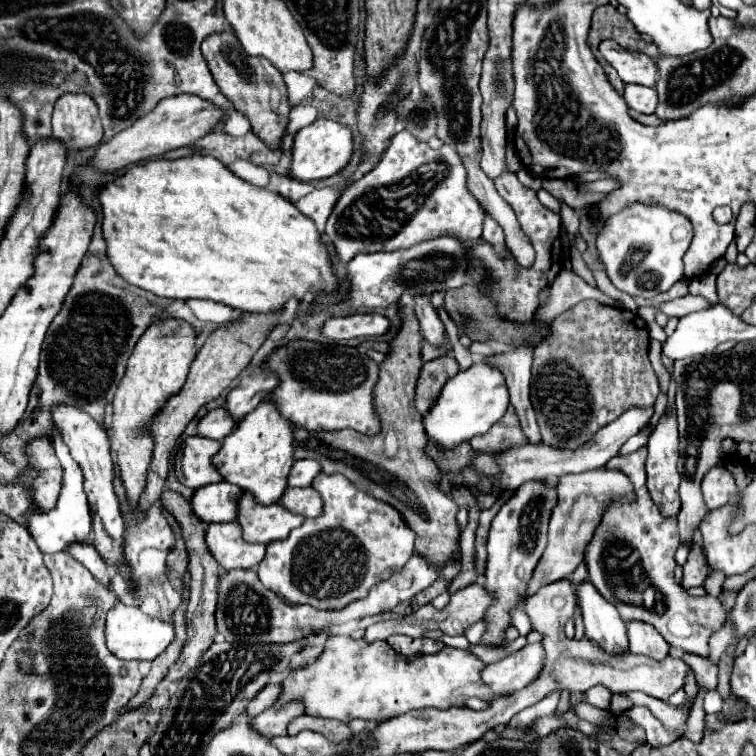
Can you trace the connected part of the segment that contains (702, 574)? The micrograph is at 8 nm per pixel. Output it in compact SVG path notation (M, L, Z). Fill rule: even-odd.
M692 545L688 561L684 563L684 573L682 573L682 587L700 587L702 581L708 575L708 565L702 555L702 549L698 545Z

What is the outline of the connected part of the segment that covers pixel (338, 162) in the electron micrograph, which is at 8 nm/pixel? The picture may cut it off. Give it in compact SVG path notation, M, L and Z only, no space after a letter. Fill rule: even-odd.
M318 117L308 127L300 129L294 137L292 147L292 165L290 175L296 181L312 181L312 179L324 179L336 175L340 169L346 167L352 155L352 133L346 125L340 125L336 121Z

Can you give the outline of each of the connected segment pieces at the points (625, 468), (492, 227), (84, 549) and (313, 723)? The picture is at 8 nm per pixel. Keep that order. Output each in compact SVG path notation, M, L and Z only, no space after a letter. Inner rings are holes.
M640 447L638 451L626 455L626 457L614 457L610 459L604 469L618 469L622 471L634 485L634 495L636 499L616 499L612 501L596 531L594 531L594 537L592 541L586 545L586 551L584 551L584 563L586 563L586 569L588 569L588 579L592 581L594 587L602 587L602 595L606 599L610 599L610 603L614 603L618 609L620 609L620 617L622 619L644 619L644 621L650 621L652 619L652 625L658 629L658 633L662 633L662 637L672 645L672 647L678 647L678 649L684 649L688 653L696 653L696 655L702 655L706 657L708 655L708 637L712 635L712 631L716 631L718 627L724 625L724 619L726 619L726 613L724 613L724 607L720 603L718 597L690 597L676 581L674 581L674 567L676 567L676 561L674 561L674 553L680 545L680 535L678 535L678 519L676 517L664 517L658 507L652 503L650 495L648 495L648 489L646 489L646 471L644 471L644 461L646 461L646 447ZM654 585L654 607L646 607L644 601L642 605L636 605L636 603L626 603L624 599L624 591L618 593L616 589L642 589L642 593Z
M484 209L484 229L482 229L482 237L484 241L492 243L496 247L496 251L500 251L500 255L506 255L506 247L504 247L504 231L502 227L490 217L490 213Z
M80 541L80 543L70 543L64 549L66 555L70 555L72 559L76 559L78 563L82 563L104 587L108 587L110 581L110 569L106 567L104 559L100 557L100 553L96 551L96 547L88 541Z
M300 715L296 719L290 721L288 725L288 735L296 735L304 729L310 729L310 731L318 731L322 735L326 735L326 739L330 741L344 741L350 731L346 729L346 725L342 721L336 721L336 719L324 719L324 717L312 717L312 715Z

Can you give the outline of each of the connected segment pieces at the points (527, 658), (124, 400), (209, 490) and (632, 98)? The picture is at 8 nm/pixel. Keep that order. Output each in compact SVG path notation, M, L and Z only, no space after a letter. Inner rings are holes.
M542 643L524 645L520 651L486 667L482 679L492 687L494 693L518 691L538 679L540 671L544 669L544 663L546 651Z
M170 317L170 319L154 321L138 339L134 353L128 359L126 373L118 383L114 395L114 419L108 435L132 507L138 503L138 497L144 489L144 479L152 457L152 439L146 431L146 425L150 423L150 417L156 415L158 407L164 405L168 395L180 391L180 387L184 385L188 369L196 357L196 341L198 341L198 331L182 319Z
M220 481L198 487L190 499L190 505L204 523L226 523L236 519L236 499L240 495L240 487Z
M626 85L624 89L624 99L628 103L630 109L638 111L638 113L654 113L656 103L658 103L658 95L654 87L644 87L644 85Z

